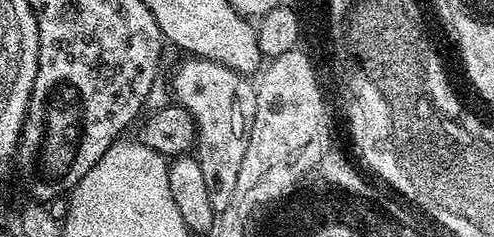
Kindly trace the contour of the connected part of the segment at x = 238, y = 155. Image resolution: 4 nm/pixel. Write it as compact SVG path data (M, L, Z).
M189 56L188 61L184 61L176 69L176 74L172 77L172 93L175 104L182 106L186 111L190 111L190 115L196 120L196 143L194 146L194 156L196 161L202 167L202 176L206 179L206 191L210 194L210 207L214 207L217 214L226 211L227 205L230 203L230 198L234 195L234 186L238 180L238 171L242 168L242 159L246 156L246 145L250 139L250 131L254 127L254 107L256 106L256 86L245 74L235 73L230 67L226 67L222 63L214 63L205 57Z

